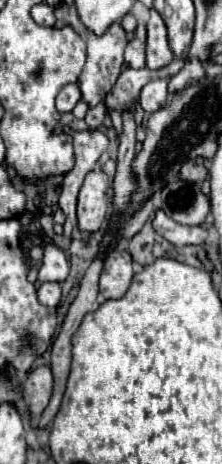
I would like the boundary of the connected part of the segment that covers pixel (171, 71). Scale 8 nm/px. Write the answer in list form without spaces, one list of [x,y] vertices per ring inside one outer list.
[[[177,58],[173,60],[169,66],[161,68],[161,70],[149,70],[149,68],[143,68],[143,70],[133,70],[133,68],[125,68],[117,80],[117,84],[111,88],[111,92],[107,94],[105,98],[105,108],[107,110],[119,110],[119,112],[125,112],[125,108],[133,108],[133,104],[137,102],[139,98],[139,92],[141,88],[149,82],[149,80],[155,80],[155,78],[165,78],[169,80],[171,76],[175,76],[181,66],[183,66],[185,58]]]

